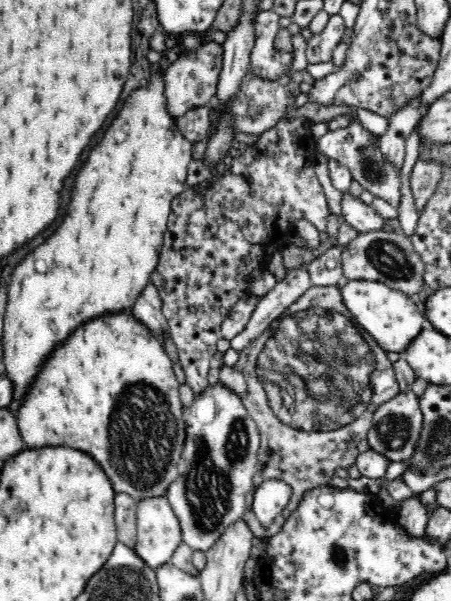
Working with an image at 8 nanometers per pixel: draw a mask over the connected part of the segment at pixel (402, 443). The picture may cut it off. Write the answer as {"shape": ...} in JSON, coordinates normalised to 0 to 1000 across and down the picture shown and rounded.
{"shape":[[[916,651],[885,652],[831,682],[825,709],[814,719],[818,749],[845,755],[863,769],[902,769],[918,759],[936,709],[938,689],[929,677],[929,659]]]}

